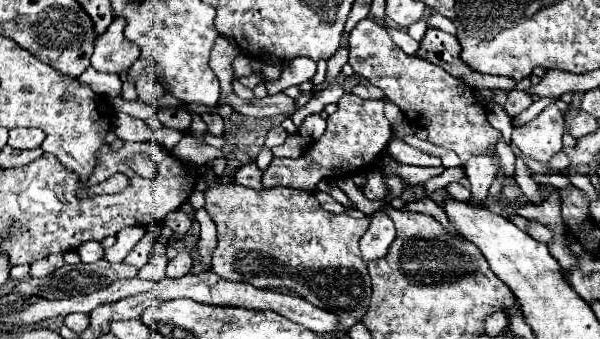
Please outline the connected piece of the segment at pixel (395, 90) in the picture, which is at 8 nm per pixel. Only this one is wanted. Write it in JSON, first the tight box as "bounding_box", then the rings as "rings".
{"bounding_box":[348,20,522,202],"rings":[[[362,20],[354,26],[354,30],[348,36],[350,44],[350,60],[348,64],[358,76],[364,76],[370,80],[372,86],[378,86],[384,90],[384,94],[406,114],[406,118],[428,130],[428,140],[436,146],[454,150],[458,158],[462,160],[462,166],[466,166],[468,158],[472,156],[490,156],[496,162],[496,176],[504,180],[502,196],[510,202],[516,202],[522,198],[522,190],[516,184],[514,176],[506,176],[500,168],[500,158],[496,154],[498,138],[502,136],[500,130],[492,128],[486,118],[486,106],[478,102],[474,88],[470,88],[462,78],[450,76],[444,72],[444,68],[422,60],[418,56],[404,54],[388,36],[384,26],[376,24],[374,20]]]}

